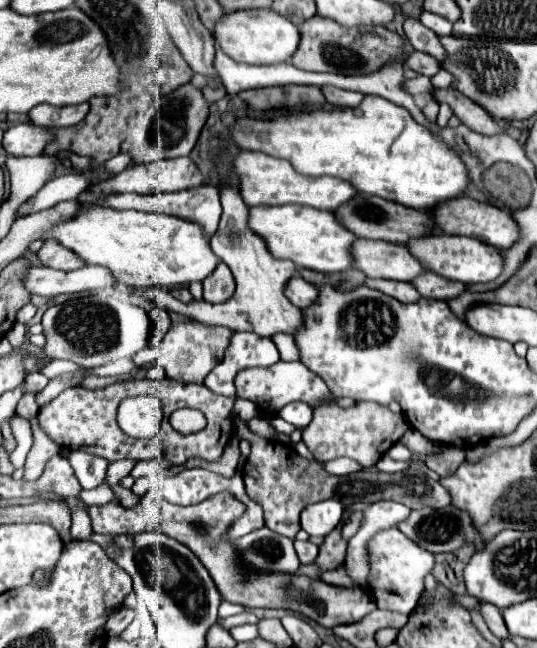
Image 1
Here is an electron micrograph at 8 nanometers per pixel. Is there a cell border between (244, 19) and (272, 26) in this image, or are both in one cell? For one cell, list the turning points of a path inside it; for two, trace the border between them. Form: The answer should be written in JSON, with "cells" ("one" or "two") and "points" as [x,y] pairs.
{"cells":"one","points":[[258,27]]}

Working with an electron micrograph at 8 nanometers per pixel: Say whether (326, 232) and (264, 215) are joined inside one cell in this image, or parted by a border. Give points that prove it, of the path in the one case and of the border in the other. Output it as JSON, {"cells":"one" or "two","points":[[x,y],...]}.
{"cells":"one","points":[[324,223],[319,229]]}

